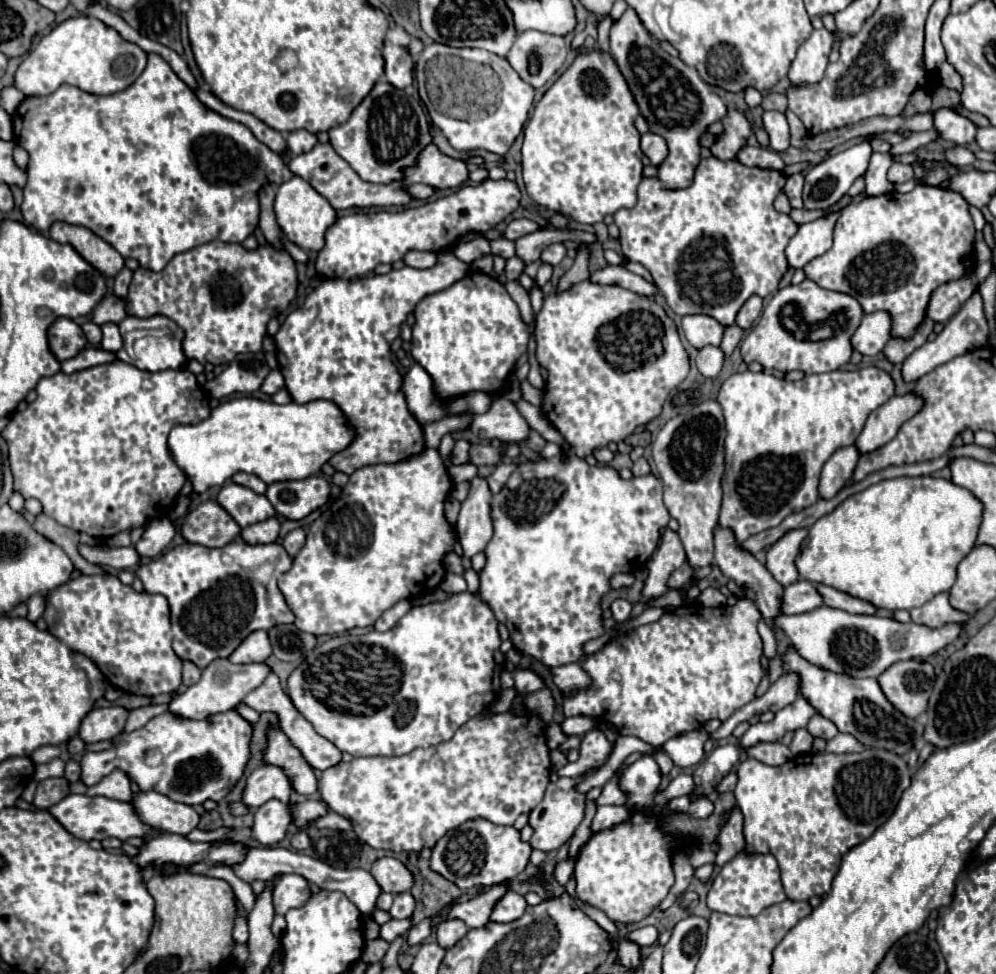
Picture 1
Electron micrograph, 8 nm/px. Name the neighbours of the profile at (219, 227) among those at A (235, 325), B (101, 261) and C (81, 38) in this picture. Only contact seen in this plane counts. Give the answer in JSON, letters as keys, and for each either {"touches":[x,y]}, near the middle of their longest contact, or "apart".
{"A":{"touches":[188,250]},"B":{"touches":[91,232]},"C":{"touches":[92,92]}}

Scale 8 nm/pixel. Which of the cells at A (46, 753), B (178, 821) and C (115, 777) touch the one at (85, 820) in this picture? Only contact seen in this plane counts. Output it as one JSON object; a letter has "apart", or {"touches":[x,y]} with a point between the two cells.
{"A":"apart","B":{"touches":[143,820]},"C":{"touches":[108,798]}}

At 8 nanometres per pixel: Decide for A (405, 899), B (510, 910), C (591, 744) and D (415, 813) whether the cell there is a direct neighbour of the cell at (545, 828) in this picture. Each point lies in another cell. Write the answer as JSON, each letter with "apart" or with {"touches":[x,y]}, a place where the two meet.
{"A":"apart","B":"apart","C":{"touches":[580,774]},"D":{"touches":[541,799]}}

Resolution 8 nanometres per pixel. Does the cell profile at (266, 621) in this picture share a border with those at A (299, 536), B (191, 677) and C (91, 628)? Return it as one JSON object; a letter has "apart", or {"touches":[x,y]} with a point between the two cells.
{"A":{"touches":[287,551]},"B":{"touches":[193,663]},"C":{"touches":[170,621]}}

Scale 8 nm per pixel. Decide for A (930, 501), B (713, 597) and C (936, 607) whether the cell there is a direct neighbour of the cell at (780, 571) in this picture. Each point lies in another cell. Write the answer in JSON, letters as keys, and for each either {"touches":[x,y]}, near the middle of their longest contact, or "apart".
{"A":{"touches":[799,553]},"B":"apart","C":"apart"}

